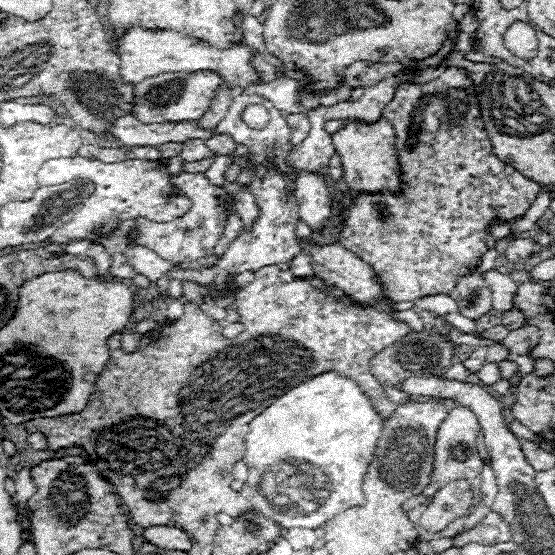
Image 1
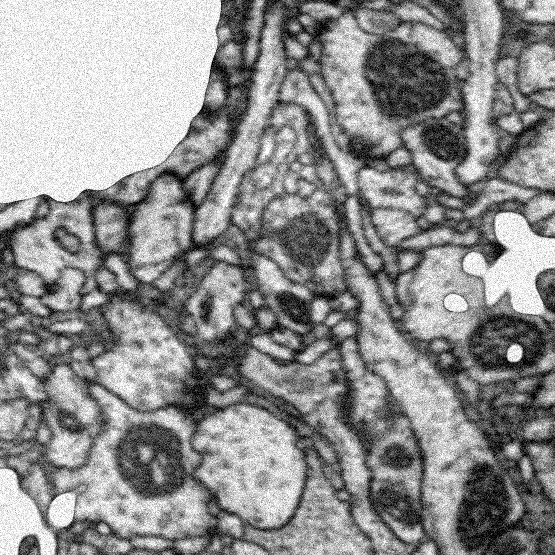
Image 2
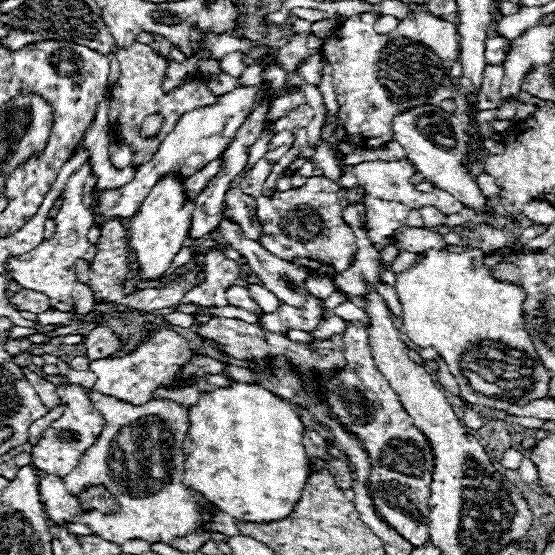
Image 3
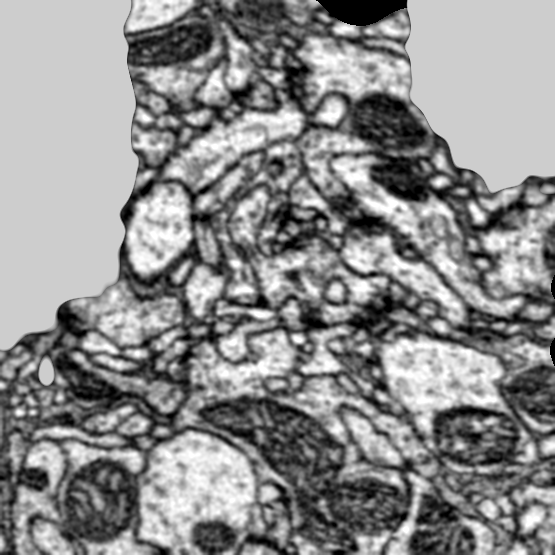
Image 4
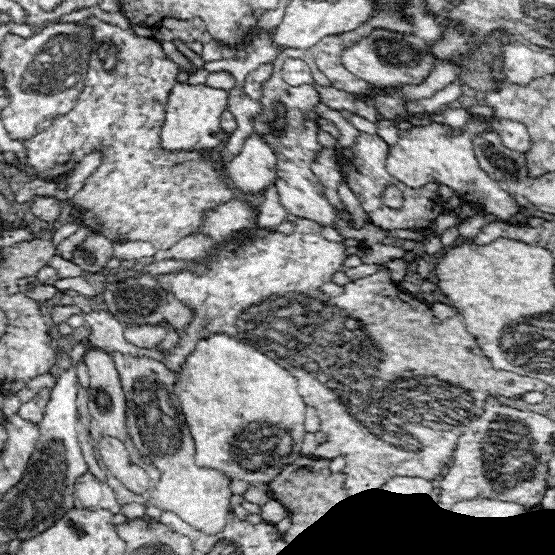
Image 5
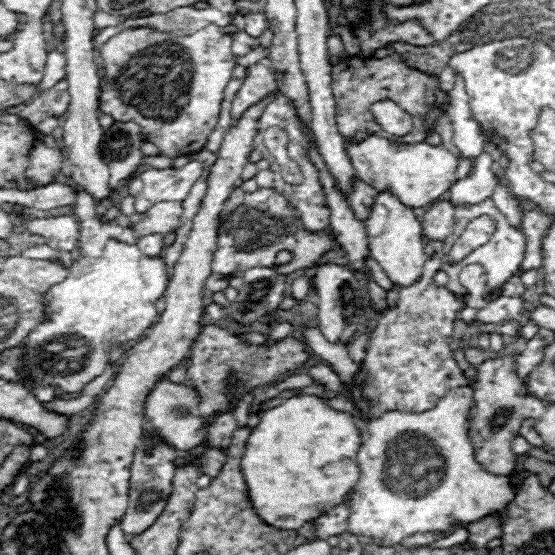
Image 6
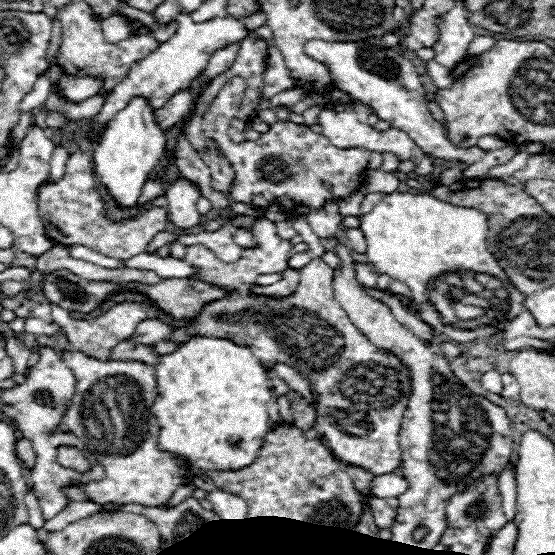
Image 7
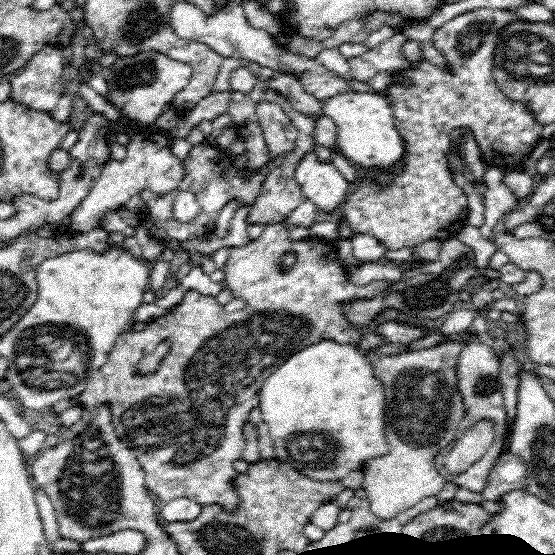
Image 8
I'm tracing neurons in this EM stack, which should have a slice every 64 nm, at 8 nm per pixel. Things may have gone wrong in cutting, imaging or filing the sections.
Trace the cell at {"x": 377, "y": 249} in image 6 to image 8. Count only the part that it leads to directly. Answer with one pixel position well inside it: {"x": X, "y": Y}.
{"x": 365, "y": 135}

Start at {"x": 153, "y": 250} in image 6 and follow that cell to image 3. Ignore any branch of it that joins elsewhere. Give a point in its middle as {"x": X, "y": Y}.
{"x": 406, "y": 258}

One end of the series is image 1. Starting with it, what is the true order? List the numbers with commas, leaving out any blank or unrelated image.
1, 5, 8, 4, 7, 3, 2, 6

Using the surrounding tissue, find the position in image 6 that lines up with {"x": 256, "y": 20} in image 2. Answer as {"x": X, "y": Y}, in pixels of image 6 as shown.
{"x": 303, "y": 22}

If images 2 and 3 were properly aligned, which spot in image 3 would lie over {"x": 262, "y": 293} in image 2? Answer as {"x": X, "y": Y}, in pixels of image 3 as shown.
{"x": 258, "y": 277}

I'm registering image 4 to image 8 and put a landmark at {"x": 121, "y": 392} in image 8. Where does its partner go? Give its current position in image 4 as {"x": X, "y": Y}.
{"x": 406, "y": 472}

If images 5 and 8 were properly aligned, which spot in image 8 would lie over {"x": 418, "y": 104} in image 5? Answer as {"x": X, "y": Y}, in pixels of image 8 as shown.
{"x": 136, "y": 120}

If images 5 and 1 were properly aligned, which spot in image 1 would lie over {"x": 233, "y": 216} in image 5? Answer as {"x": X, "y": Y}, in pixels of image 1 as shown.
{"x": 339, "y": 271}

